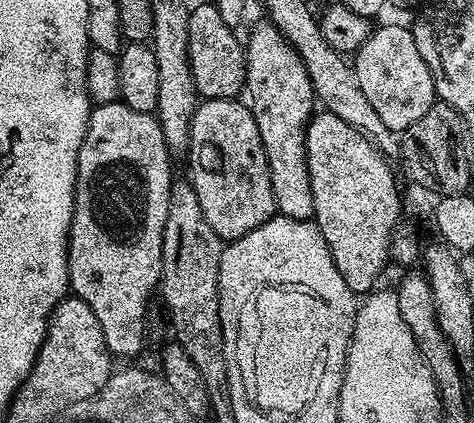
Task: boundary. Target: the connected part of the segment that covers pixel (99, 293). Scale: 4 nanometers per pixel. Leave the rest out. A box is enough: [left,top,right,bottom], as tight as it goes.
[68,100,170,357]

